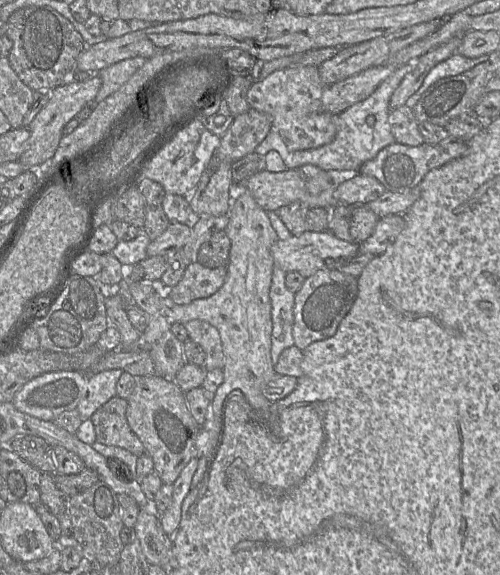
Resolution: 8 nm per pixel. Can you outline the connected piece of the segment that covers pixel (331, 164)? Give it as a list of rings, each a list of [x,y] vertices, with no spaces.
[[[409,61],[397,67],[368,98],[335,115],[337,132],[331,143],[315,149],[291,151],[279,133],[270,129],[265,139],[256,147],[255,152],[265,157],[269,151],[275,150],[289,169],[298,169],[303,165],[312,164],[326,171],[359,172],[366,161],[373,159],[384,147],[396,142],[389,124],[390,98],[404,77],[414,69],[414,65],[415,61]]]

